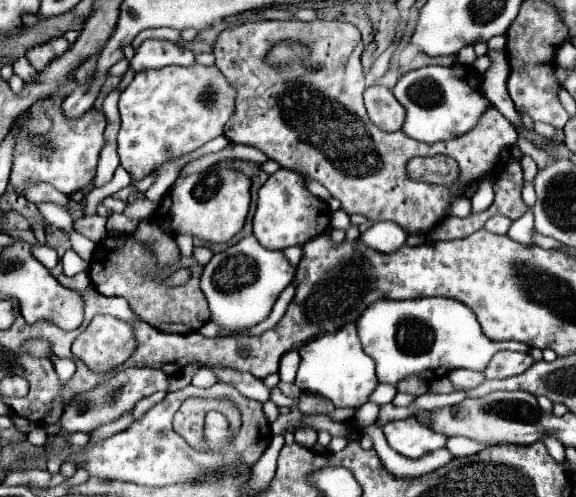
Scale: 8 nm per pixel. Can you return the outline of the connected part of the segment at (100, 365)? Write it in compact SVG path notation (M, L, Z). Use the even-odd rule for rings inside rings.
M111 316L94 317L71 346L71 352L75 358L79 358L91 372L97 374L107 374L113 368L121 366L123 362L129 360L129 356L133 356L137 348L137 338L133 332L133 326L129 322L124 322Z

